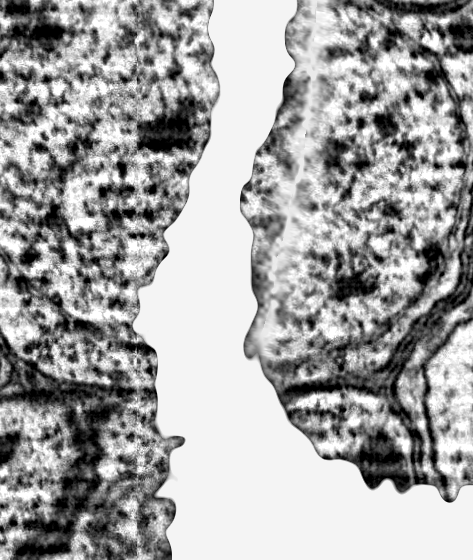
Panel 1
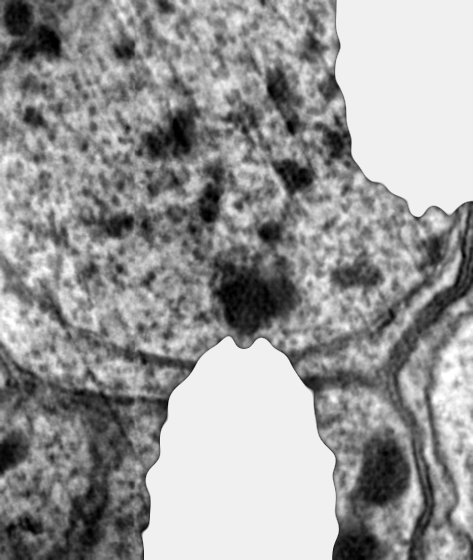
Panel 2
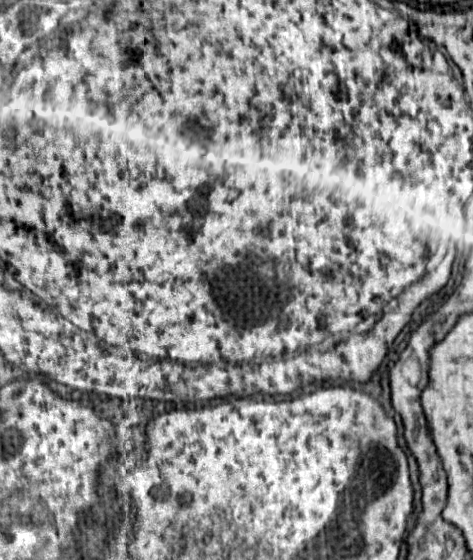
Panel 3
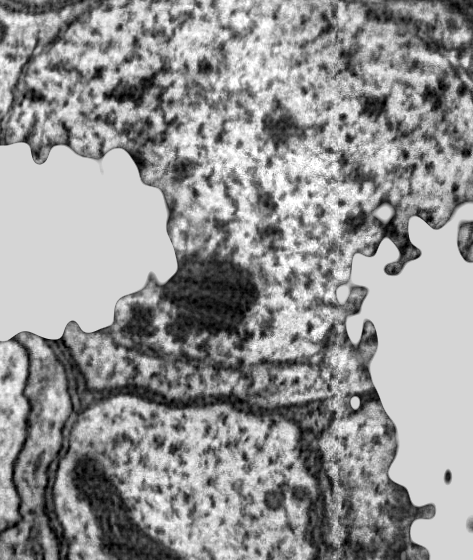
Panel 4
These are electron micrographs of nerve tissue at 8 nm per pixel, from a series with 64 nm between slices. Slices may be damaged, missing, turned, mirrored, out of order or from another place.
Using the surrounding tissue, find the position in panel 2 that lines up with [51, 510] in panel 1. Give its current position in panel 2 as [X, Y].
[49, 519]

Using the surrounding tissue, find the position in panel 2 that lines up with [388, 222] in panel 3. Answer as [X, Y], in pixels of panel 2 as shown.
[396, 227]

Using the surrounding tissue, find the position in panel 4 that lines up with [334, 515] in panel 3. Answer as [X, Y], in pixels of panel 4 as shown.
[129, 517]

